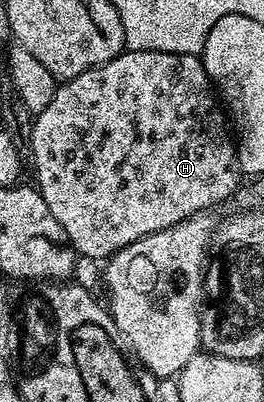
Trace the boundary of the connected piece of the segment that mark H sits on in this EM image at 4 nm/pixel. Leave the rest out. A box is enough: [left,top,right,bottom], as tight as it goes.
[31,50,244,262]

